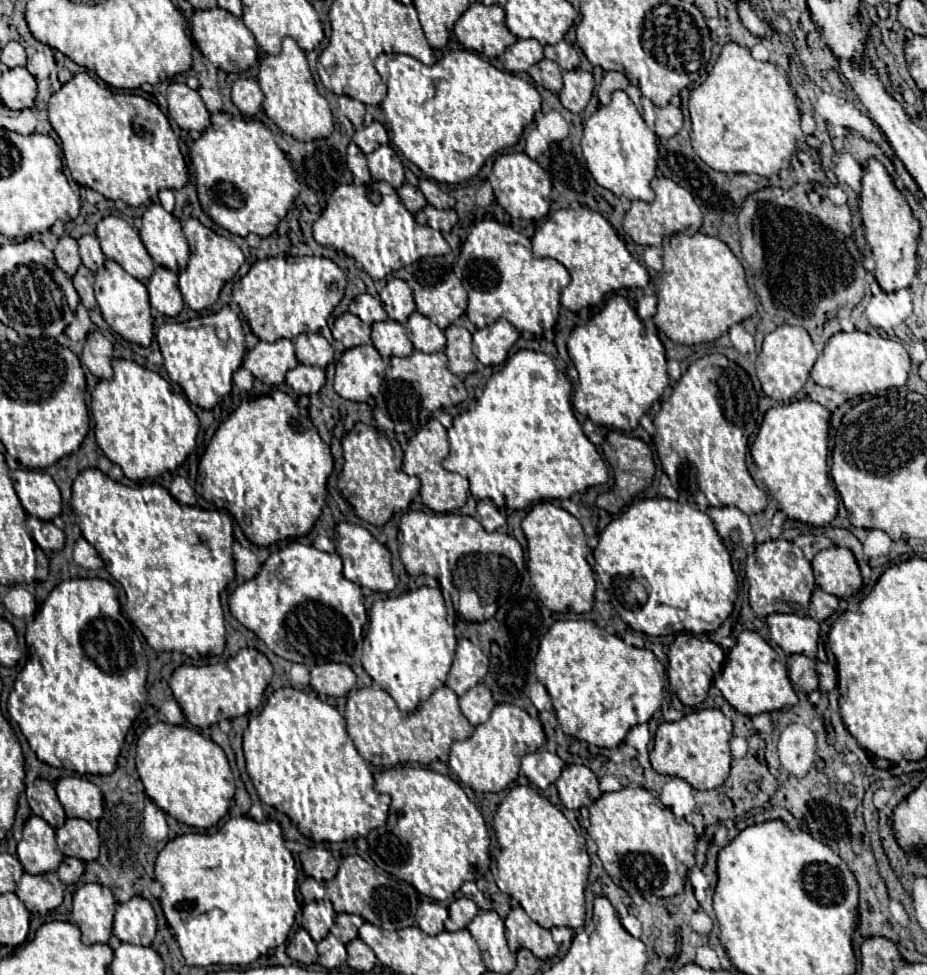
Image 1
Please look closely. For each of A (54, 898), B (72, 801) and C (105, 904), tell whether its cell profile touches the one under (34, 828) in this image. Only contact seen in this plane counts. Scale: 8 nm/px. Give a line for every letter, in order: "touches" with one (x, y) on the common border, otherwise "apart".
A: touches (40, 873)
B: apart
C: apart

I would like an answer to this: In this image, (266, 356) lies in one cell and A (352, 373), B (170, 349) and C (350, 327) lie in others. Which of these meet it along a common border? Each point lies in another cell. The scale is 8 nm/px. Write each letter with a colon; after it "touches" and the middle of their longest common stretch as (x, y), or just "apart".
A: apart
B: touches (244, 357)
C: apart

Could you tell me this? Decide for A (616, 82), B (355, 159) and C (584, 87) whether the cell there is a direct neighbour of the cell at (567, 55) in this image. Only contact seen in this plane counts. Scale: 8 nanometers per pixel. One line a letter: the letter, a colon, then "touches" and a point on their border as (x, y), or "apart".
A: apart
B: apart
C: touches (570, 70)

